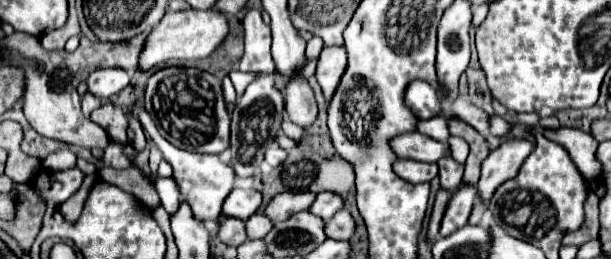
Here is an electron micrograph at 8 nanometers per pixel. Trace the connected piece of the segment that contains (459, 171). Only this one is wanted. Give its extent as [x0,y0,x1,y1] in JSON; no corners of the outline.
[439,156,463,190]

